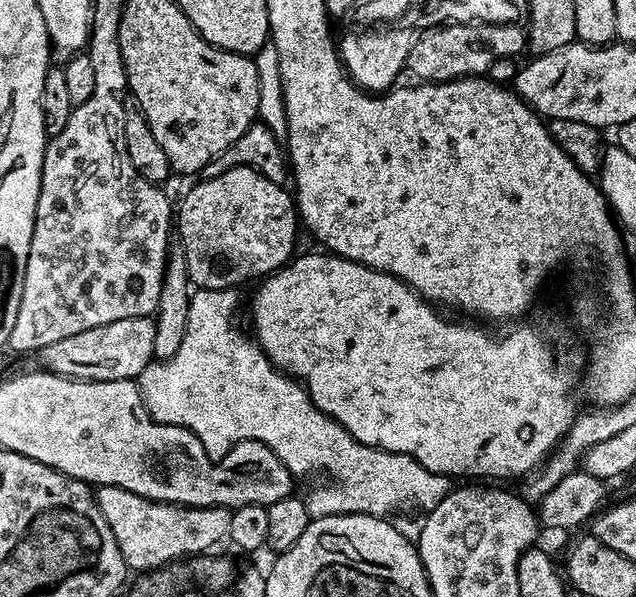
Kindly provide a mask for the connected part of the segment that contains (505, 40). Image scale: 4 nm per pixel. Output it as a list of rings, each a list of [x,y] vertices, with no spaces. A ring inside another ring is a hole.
[[[449,23],[429,28],[429,33],[422,34],[416,41],[412,41],[408,54],[407,68],[412,71],[415,78],[426,83],[440,81],[454,81],[456,78],[468,76],[481,76],[487,74],[492,64],[503,57],[515,58],[519,52],[527,48],[528,33],[521,24],[496,25],[490,23]]]

